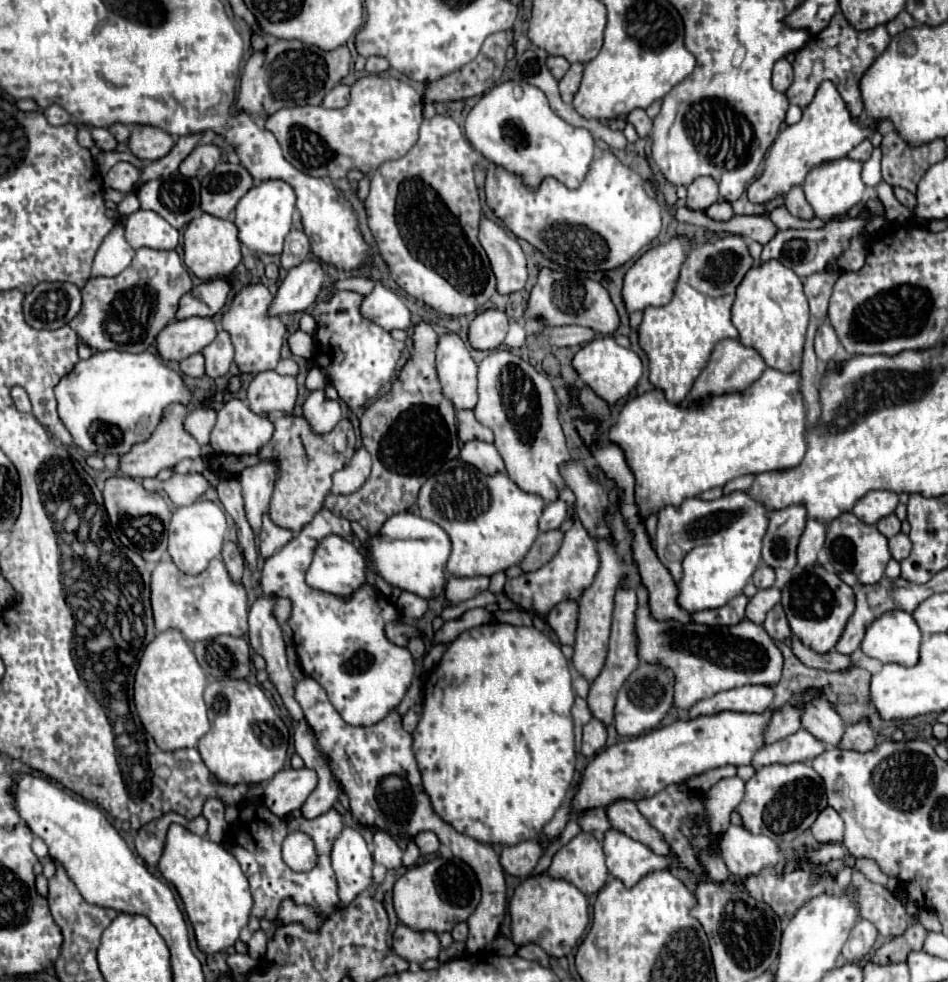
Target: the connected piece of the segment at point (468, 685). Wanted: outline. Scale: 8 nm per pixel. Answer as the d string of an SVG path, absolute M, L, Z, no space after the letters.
M487 623L463 631L431 671L423 715L413 731L415 757L433 809L459 833L481 843L517 845L539 837L575 775L573 701L569 661L545 633L509 623Z

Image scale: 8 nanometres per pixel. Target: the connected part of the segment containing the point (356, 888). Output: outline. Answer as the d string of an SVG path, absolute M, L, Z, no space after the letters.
M345 827L333 845L333 871L339 883L341 905L349 905L363 889L373 883L373 855L357 829Z

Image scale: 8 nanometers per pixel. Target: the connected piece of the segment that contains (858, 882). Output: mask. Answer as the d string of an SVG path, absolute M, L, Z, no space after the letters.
M853 871L851 883L857 887L857 905L863 919L871 921L883 937L897 937L905 933L905 907L889 889L869 881L859 871Z

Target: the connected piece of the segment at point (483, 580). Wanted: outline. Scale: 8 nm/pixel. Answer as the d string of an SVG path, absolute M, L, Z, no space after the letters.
M451 575L445 587L447 599L457 605L461 601L467 601L475 597L477 593L485 591L489 587L489 577L455 577Z

